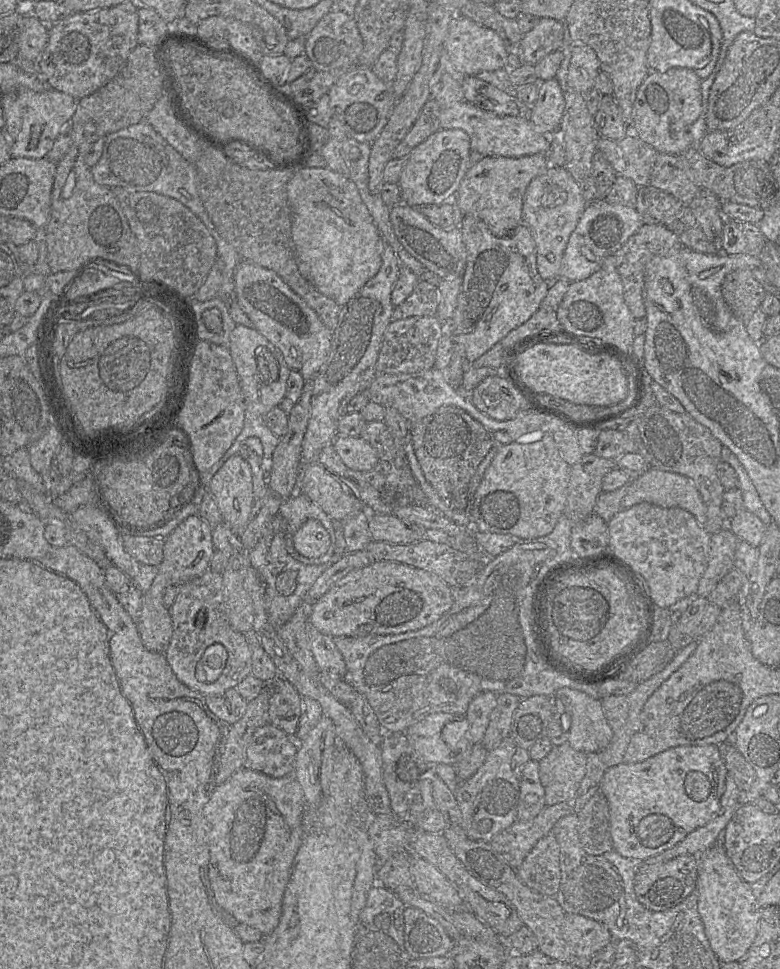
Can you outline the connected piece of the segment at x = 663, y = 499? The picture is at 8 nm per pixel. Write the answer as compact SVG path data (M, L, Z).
M650 467L635 480L630 480L628 490L621 501L621 509L627 509L642 502L651 503L661 508L682 508L690 512L701 526L707 520L706 506L694 482L677 473Z

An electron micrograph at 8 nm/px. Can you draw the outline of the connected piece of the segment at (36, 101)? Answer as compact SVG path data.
M18 88L5 93L2 110L5 118L4 132L10 140L10 153L13 158L46 158L53 147L64 124L75 113L77 100L66 93L45 89L40 92Z

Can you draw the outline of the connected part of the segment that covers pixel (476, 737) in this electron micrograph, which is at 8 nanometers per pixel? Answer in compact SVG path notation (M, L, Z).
M491 691L479 693L469 704L466 713L469 722L469 739L476 744L484 738L490 721L490 714L497 704L498 694Z

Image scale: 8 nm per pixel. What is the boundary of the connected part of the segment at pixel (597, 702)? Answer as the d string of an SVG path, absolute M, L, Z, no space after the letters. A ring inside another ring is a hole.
M563 687L553 695L554 712L569 714L571 717L568 731L569 745L585 754L605 749L613 739L613 731L605 718L601 699Z

